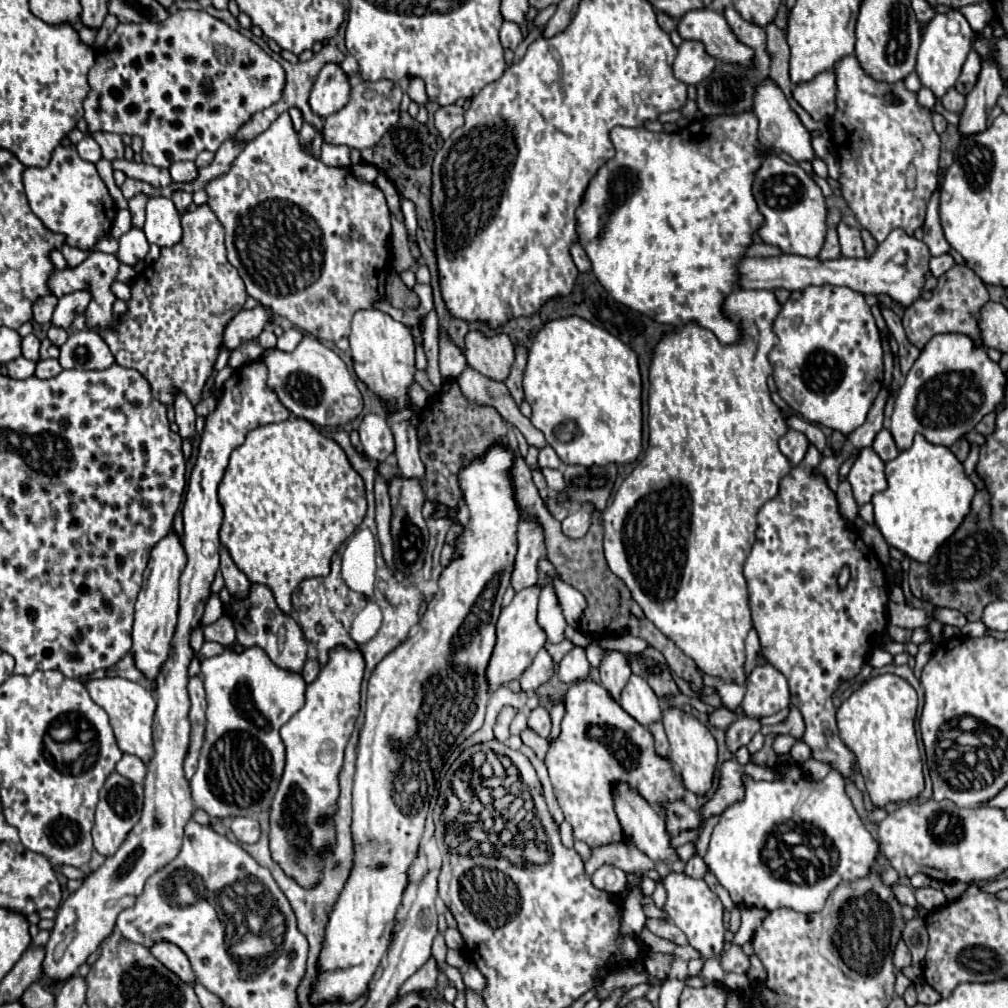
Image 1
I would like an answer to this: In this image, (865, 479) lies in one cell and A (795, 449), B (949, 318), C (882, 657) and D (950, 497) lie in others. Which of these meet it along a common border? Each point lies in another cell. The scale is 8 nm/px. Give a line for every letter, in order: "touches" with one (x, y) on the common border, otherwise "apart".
A: apart
B: apart
C: apart
D: touches (886, 483)

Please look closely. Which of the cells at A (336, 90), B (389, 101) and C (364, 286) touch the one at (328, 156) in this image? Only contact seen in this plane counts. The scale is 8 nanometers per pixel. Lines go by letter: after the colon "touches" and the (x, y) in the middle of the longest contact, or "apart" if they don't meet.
A: apart
B: touches (338, 144)
C: touches (332, 166)

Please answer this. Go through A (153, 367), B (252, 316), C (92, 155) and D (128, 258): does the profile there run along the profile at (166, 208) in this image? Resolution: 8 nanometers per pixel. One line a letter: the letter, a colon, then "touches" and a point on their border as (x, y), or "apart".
A: touches (181, 235)
B: apart
C: apart
D: touches (145, 236)

